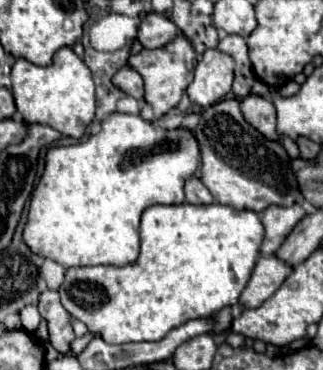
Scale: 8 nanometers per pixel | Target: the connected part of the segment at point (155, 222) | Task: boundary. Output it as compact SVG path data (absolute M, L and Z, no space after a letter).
M153 205L141 215L141 255L125 267L95 265L71 267L59 287L61 303L67 313L85 323L87 329L107 343L121 345L131 341L159 341L171 329L189 319L211 317L223 307L235 305L249 281L251 269L259 257L263 225L253 211L235 211L233 207L211 205Z

